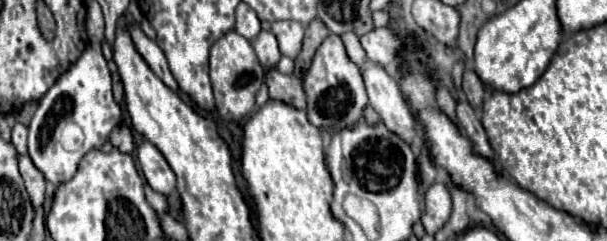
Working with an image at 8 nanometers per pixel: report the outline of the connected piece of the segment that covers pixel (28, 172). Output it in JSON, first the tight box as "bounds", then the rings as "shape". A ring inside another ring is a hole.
{"bounds":[19,156,45,210],"shape":[[[19,156],[19,170],[23,170],[23,180],[31,198],[33,208],[37,210],[39,206],[43,206],[45,200],[45,178],[43,174],[39,174],[39,170],[35,170],[35,164],[31,162],[29,156]]]}

